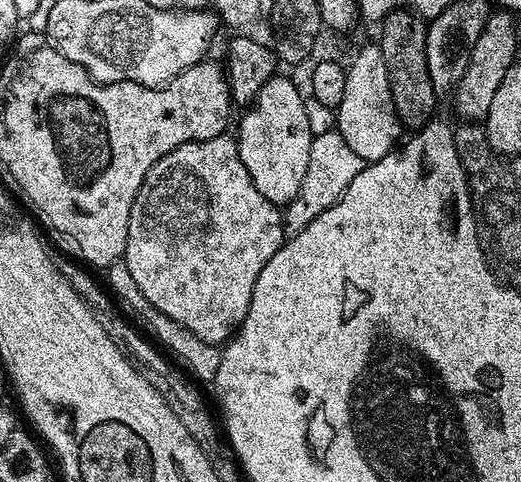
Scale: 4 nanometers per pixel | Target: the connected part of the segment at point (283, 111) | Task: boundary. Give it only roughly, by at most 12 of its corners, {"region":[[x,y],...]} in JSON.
{"region":[[290,78],[260,88],[238,122],[240,160],[285,208],[314,134]]}

